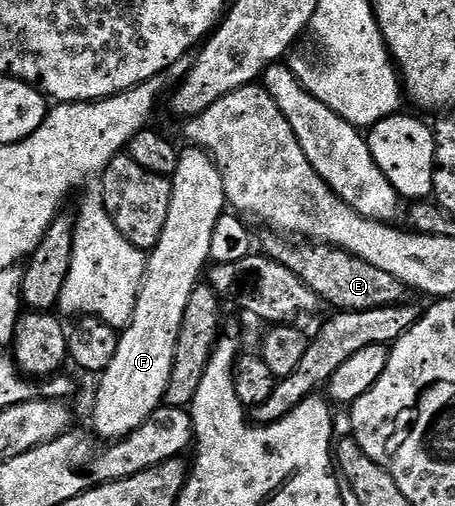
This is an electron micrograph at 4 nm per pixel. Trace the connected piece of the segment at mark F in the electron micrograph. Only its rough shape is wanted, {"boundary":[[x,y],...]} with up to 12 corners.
{"boundary":[[178,157],[160,242],[92,428],[124,439],[163,407],[176,338],[228,208],[214,159]]}

